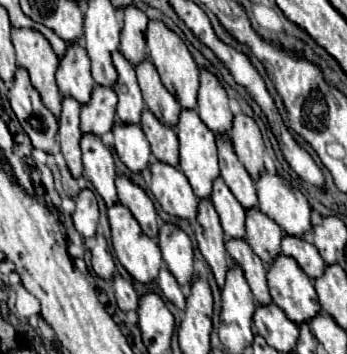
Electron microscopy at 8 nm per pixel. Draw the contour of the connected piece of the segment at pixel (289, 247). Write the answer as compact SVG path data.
M285 236L281 242L281 248L283 248L283 254L291 256L309 278L315 280L325 272L325 262L311 242L299 240L295 236Z

